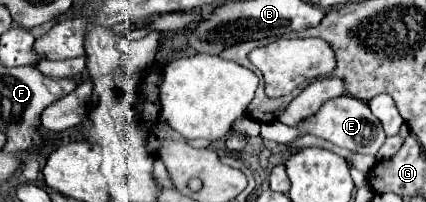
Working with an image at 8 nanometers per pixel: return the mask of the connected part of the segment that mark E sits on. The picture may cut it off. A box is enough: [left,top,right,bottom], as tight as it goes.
[261,96,385,156]

